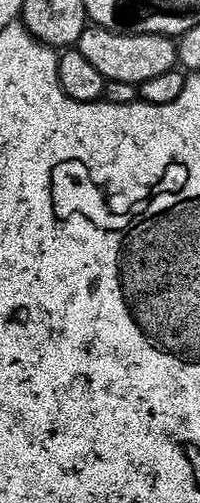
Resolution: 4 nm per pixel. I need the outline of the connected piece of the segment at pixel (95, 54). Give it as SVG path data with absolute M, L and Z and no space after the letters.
M88 26L81 34L77 45L77 51L85 54L85 58L89 58L89 62L93 62L93 66L97 66L97 70L101 70L101 74L108 81L116 80L117 82L125 82L141 86L147 80L157 78L161 74L165 74L177 64L177 44L172 37L169 36L129 36L122 32L110 32L108 28L98 26Z

